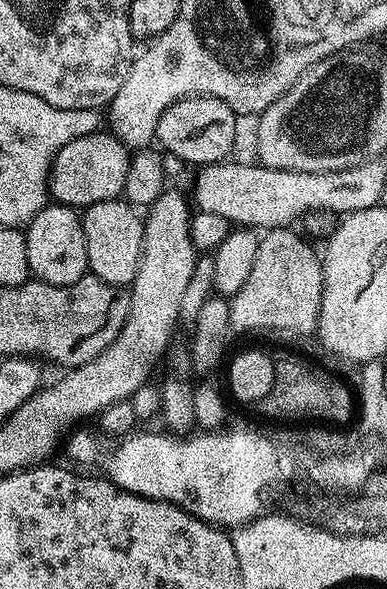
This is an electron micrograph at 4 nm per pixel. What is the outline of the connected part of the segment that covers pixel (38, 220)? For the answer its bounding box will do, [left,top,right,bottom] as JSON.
[25,203,88,285]

